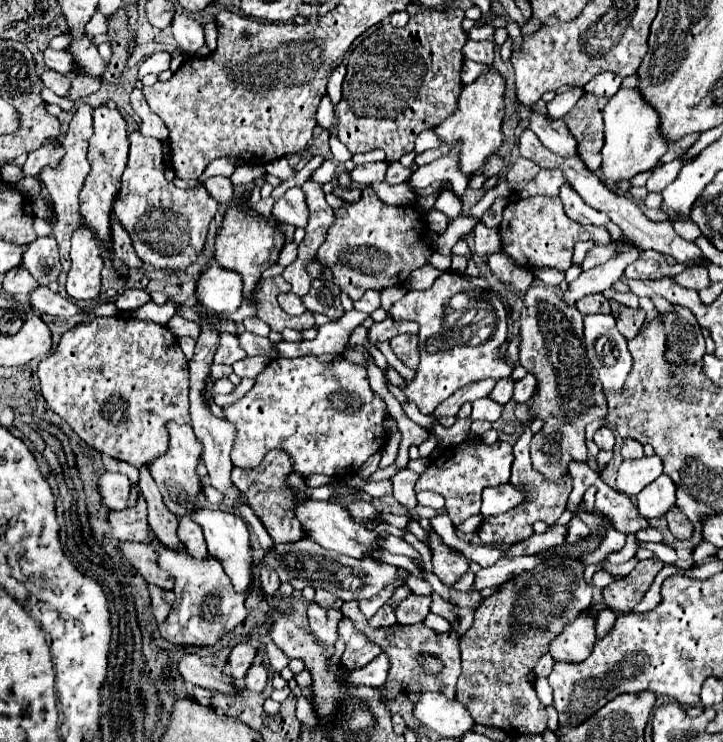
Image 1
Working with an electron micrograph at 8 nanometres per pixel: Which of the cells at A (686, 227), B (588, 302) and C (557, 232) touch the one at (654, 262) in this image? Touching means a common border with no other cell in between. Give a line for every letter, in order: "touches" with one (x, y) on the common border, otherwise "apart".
A: apart
B: apart
C: apart

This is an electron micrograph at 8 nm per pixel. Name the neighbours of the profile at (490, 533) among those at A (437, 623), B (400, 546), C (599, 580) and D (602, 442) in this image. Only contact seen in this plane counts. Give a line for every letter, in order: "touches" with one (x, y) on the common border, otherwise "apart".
A: apart
B: apart
C: apart
D: apart

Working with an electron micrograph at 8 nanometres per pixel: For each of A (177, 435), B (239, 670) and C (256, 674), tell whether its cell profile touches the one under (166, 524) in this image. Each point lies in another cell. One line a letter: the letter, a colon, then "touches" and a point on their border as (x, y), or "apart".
A: touches (160, 493)
B: apart
C: apart

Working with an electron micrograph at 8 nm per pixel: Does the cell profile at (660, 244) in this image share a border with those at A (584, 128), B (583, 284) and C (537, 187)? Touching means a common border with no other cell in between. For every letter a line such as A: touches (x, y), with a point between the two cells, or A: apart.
A: touches (584, 163)
B: touches (636, 246)
C: touches (555, 169)

